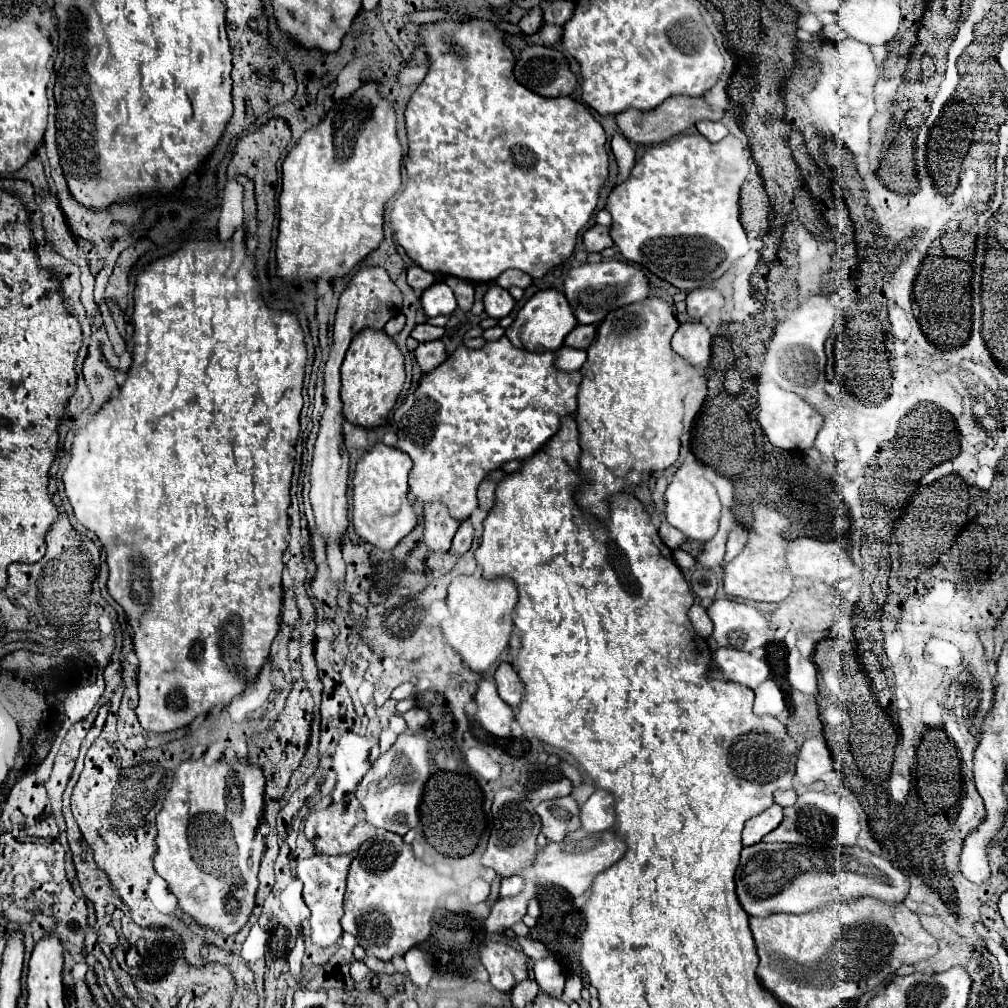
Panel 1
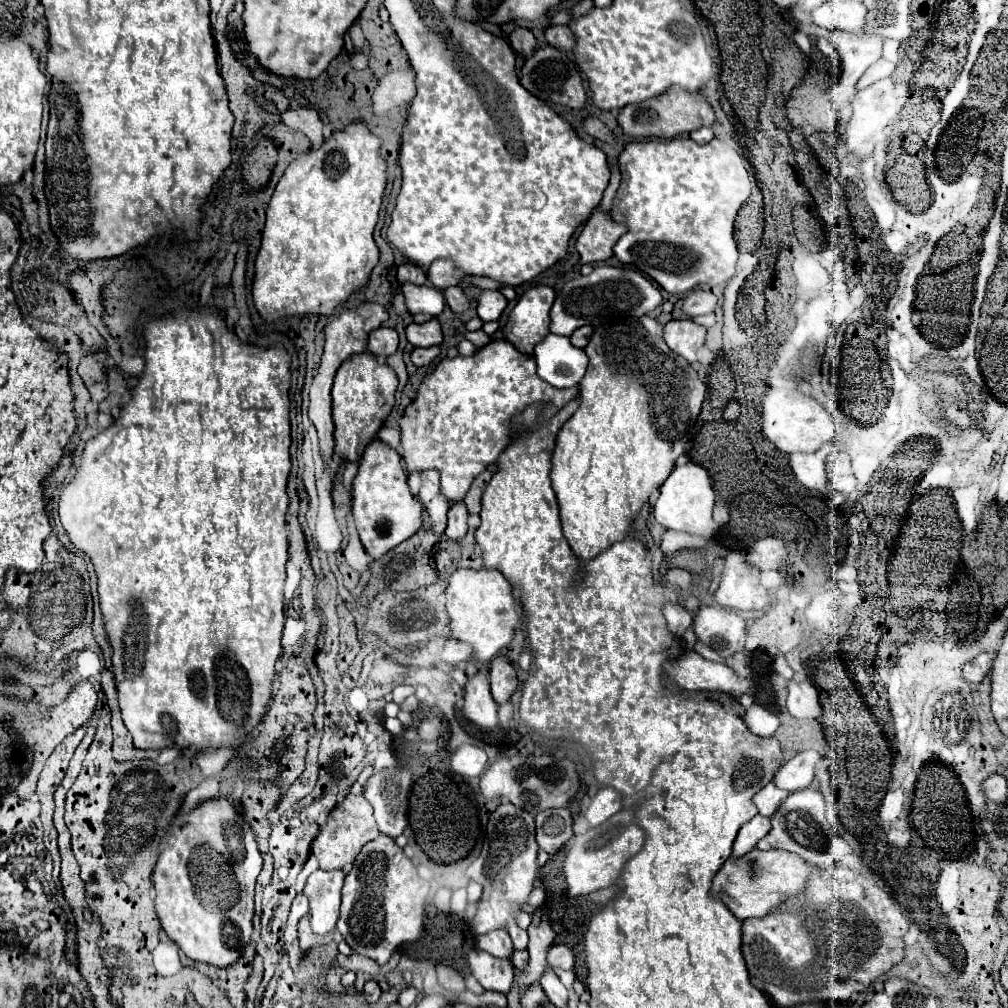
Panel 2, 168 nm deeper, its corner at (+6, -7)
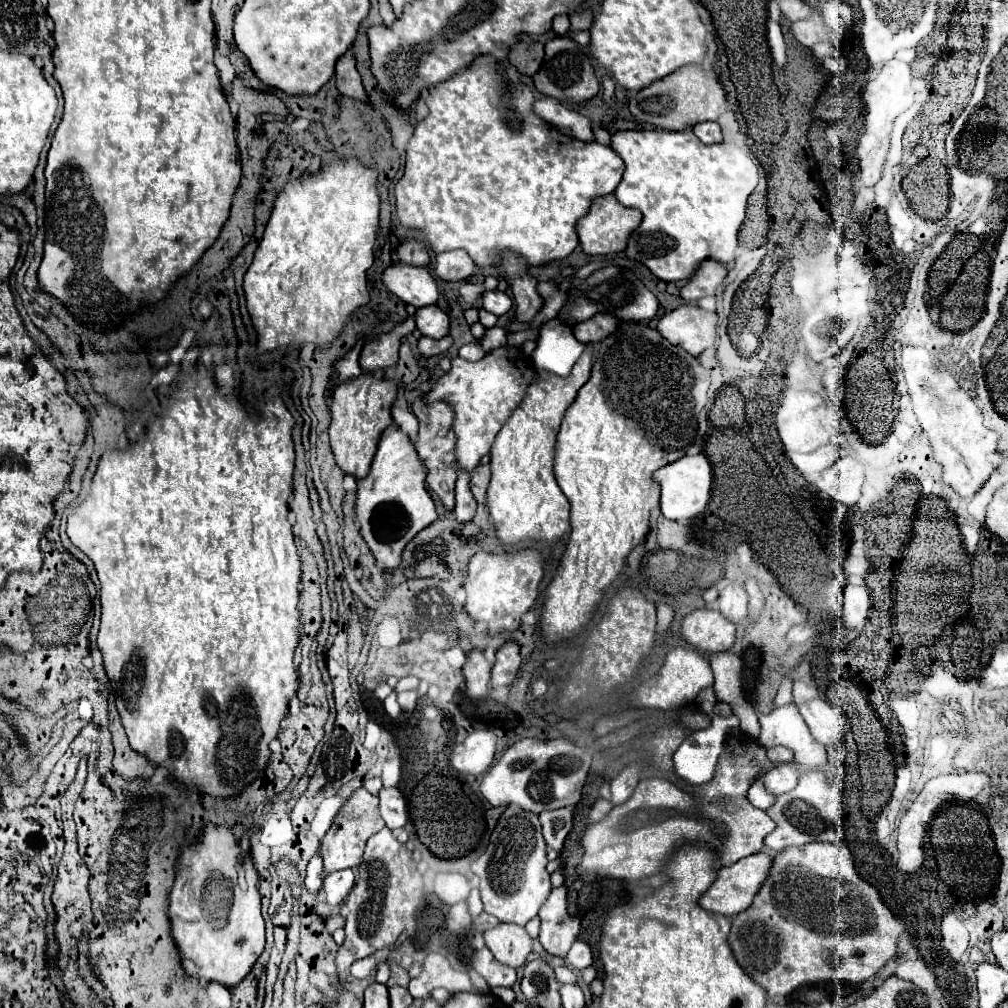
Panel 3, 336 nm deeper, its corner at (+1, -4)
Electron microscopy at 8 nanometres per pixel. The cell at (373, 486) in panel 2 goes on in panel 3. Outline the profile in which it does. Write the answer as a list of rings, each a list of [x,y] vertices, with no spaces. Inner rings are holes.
[[[397,425],[387,427],[379,441],[369,475],[359,481],[355,507],[361,535],[375,559],[385,565],[387,573],[399,567],[405,545],[437,519],[435,503],[425,489],[425,475],[425,465],[421,463],[411,439]]]

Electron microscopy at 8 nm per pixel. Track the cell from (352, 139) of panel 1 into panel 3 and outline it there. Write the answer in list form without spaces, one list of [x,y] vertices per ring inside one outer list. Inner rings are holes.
[[[341,159],[317,175],[287,183],[277,197],[255,259],[243,277],[247,311],[257,331],[257,353],[283,345],[303,347],[313,343],[325,349],[335,341],[351,315],[369,301],[367,269],[373,265],[375,231],[379,225],[379,195],[375,189],[377,171],[365,169],[357,159]]]

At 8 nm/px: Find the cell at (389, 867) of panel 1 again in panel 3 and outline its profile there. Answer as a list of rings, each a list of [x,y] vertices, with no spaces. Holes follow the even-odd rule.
[[[383,827],[379,833],[369,837],[363,863],[359,867],[359,879],[347,897],[347,921],[345,921],[345,943],[335,955],[335,965],[343,983],[349,983],[347,969],[353,961],[373,955],[383,947],[391,947],[399,933],[405,929],[405,921],[413,919],[425,905],[423,877],[417,871],[417,863],[411,851],[399,843],[393,833]]]

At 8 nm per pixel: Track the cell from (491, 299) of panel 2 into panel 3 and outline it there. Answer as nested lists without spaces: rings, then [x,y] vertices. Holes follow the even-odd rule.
[[[485,291],[483,293],[483,307],[493,315],[503,315],[511,309],[511,299],[503,291]]]

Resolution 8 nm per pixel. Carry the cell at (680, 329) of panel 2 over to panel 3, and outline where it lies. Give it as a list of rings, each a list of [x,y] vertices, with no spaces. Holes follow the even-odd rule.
[[[681,305],[659,319],[657,331],[689,355],[701,355],[713,345],[717,335],[717,313],[709,313],[697,305]]]

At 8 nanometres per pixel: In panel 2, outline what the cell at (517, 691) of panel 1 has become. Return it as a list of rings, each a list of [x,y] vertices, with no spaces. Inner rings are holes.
[[[496,656],[490,666],[490,688],[492,696],[498,704],[504,704],[510,700],[512,692],[516,690],[518,680],[516,680],[516,670],[508,662],[506,656]]]

